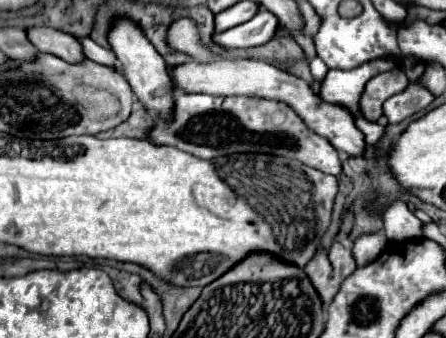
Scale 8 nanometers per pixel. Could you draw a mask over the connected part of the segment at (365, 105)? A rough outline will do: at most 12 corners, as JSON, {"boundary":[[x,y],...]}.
{"boundary":[[401,69],[371,77],[359,101],[365,119],[383,115],[383,101],[409,79]]}

